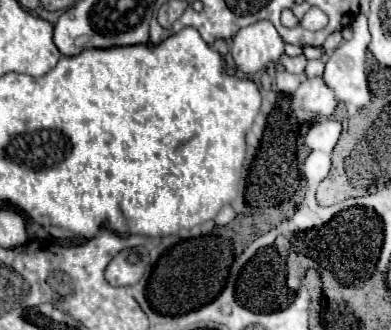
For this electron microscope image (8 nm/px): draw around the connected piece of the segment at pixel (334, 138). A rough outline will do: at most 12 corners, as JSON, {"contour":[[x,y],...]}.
{"contour":[[334,118],[310,126],[304,142],[310,150],[330,154],[342,124]]}

